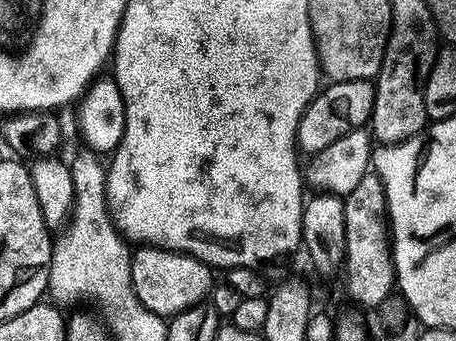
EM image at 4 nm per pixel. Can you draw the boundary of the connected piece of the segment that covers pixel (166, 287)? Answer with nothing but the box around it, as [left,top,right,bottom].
[131,244,215,319]

